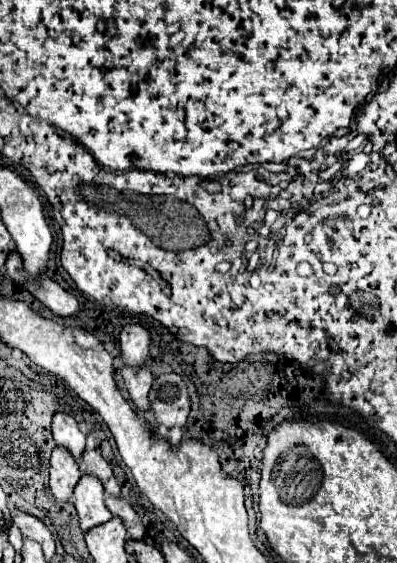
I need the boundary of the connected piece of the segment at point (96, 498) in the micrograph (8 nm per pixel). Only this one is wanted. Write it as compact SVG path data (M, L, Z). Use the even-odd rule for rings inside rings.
M82 475L74 489L74 505L78 511L82 531L102 525L112 519L112 513L104 505L104 487L94 475Z

